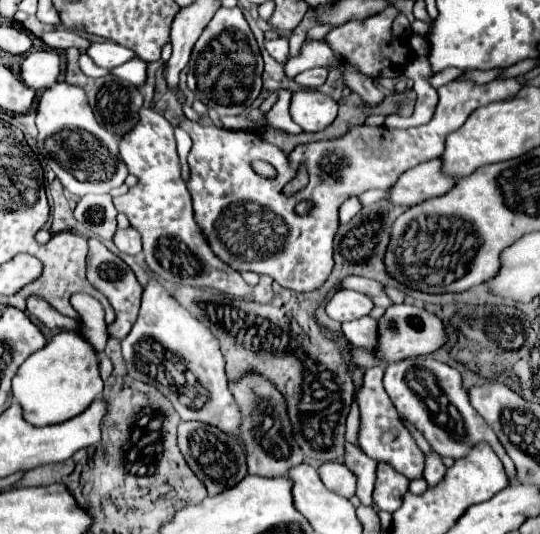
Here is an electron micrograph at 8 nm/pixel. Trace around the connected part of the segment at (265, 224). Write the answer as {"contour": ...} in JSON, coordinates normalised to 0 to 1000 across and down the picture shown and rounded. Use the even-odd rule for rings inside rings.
{"contour":[[[919,146],[904,157],[837,150],[819,161],[819,184],[811,187],[804,221],[785,236],[756,243],[719,236],[681,236],[678,243],[674,232],[652,236],[652,251],[644,247],[626,258],[626,277],[622,258],[556,270],[537,285],[537,300],[511,273],[485,266],[470,247],[374,236],[333,217],[330,236],[356,258],[356,277],[348,285],[352,337],[344,348],[356,367],[359,412],[374,423],[393,472],[426,502],[496,513],[526,539],[548,547],[593,539],[619,498],[615,449],[626,427],[630,382],[678,356],[719,356],[741,322],[811,296],[826,255],[848,243],[874,206],[907,191],[941,187],[956,180],[963,165],[967,157],[956,146]],[[470,300],[489,300],[507,311],[511,333],[485,333],[474,326],[467,315]],[[559,311],[574,318],[570,348],[537,371],[522,367],[526,345],[544,333],[544,315],[552,322]],[[552,378],[578,378],[581,386],[570,401],[552,404],[544,397]]]}

